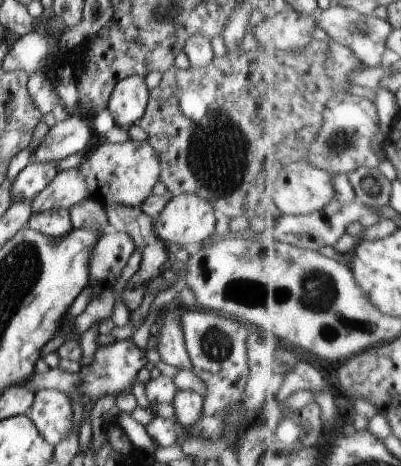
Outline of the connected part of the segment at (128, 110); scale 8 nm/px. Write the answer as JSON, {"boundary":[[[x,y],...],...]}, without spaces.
{"boundary":[[[130,76],[116,84],[109,97],[108,109],[116,127],[129,130],[146,113],[150,90],[143,77]]]}

